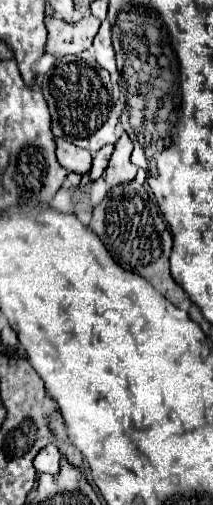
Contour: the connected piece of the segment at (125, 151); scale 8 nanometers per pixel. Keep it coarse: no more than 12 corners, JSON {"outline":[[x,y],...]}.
{"outline":[[123,132],[105,170],[109,188],[135,178],[133,142]]}

